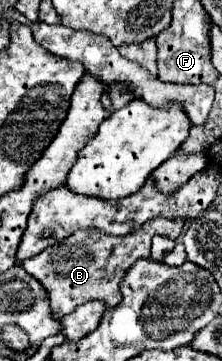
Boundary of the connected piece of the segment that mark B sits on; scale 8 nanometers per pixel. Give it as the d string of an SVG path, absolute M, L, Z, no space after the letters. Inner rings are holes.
M151 218L139 230L127 236L109 236L97 230L77 230L75 234L49 246L41 254L23 260L21 266L45 286L45 290L49 292L51 310L57 318L71 314L79 304L95 298L113 308L121 302L119 282L125 276L125 270L129 270L129 266L133 266L137 258L149 258L151 238L155 234L177 238L181 234L183 222L185 220L181 218Z

